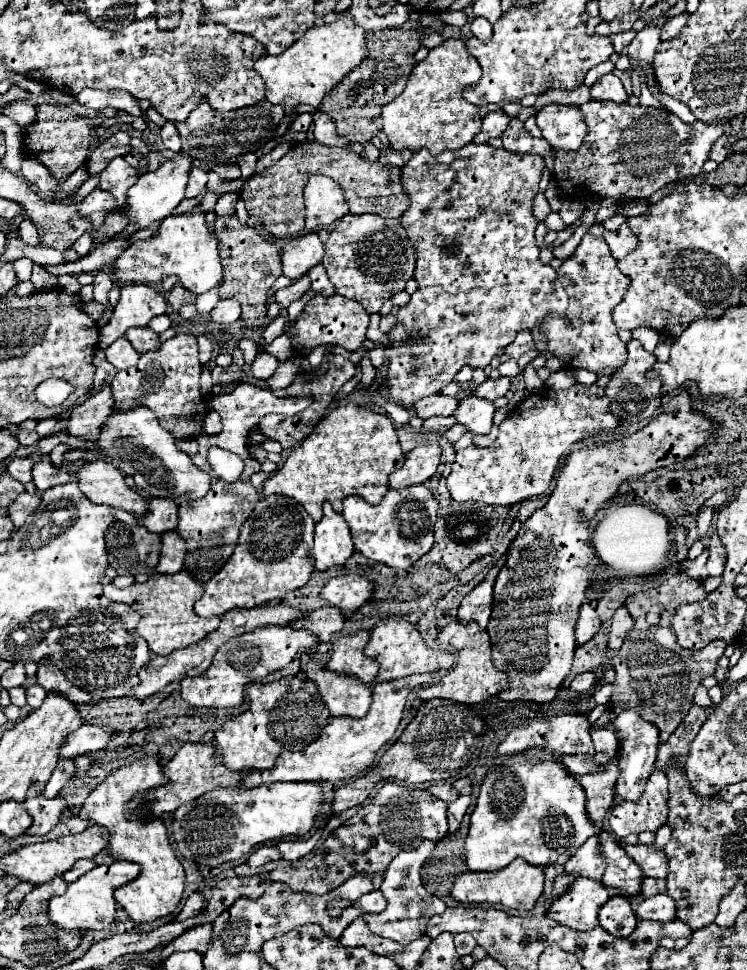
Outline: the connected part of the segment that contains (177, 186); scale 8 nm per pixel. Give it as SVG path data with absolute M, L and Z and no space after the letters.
M178 152L176 156L172 156L170 160L160 164L158 170L142 174L138 178L138 182L128 190L126 216L130 218L130 222L140 222L140 228L146 228L152 222L164 220L184 200L184 190L188 184L188 174L192 170L192 162L194 162L194 158L190 154Z

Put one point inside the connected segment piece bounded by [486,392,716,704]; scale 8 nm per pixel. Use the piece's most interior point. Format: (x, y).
(551, 562)

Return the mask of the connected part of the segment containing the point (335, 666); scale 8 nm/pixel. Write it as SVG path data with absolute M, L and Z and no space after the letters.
M366 630L354 634L354 636L344 636L334 642L334 650L328 662L328 670L336 674L350 674L356 676L362 684L372 684L376 678L376 662L368 660L364 654L364 648L368 644L370 634Z

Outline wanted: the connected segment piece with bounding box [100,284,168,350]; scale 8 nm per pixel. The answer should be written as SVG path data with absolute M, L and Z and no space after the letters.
M126 284L120 288L120 294L112 320L100 330L100 350L106 350L116 338L124 336L128 328L146 328L152 318L168 310L164 296L148 284Z

